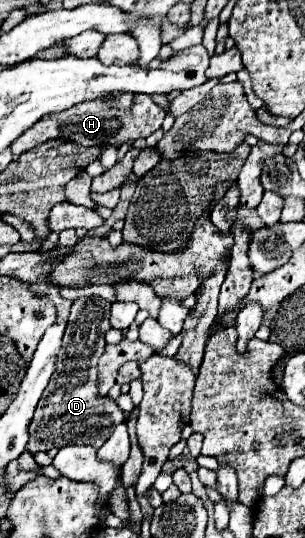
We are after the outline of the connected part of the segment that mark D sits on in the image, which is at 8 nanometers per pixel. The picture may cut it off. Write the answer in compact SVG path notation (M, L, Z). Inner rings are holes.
M99 296L79 298L73 302L67 332L63 334L63 344L55 362L55 372L43 390L35 416L29 424L31 438L27 442L27 450L31 454L67 444L91 444L93 448L99 448L111 436L113 428L125 420L125 412L111 398L99 396L97 364L105 352L105 332L111 328L107 316L109 306L111 304ZM71 374L77 374L77 378L71 380ZM71 436L75 436L75 440L71 440Z

